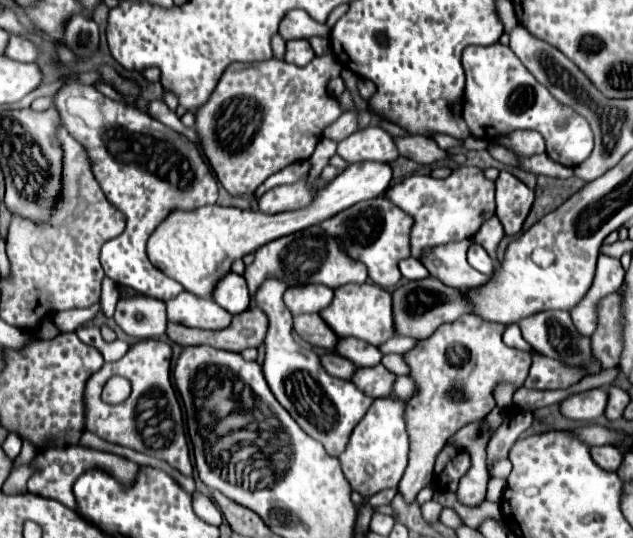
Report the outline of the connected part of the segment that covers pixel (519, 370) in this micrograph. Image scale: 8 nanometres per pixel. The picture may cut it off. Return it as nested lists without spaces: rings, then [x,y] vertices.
[[[470,314],[452,324],[442,324],[430,338],[420,340],[416,348],[404,354],[410,366],[410,378],[418,386],[418,396],[406,402],[406,426],[410,430],[410,460],[398,490],[412,502],[414,496],[432,480],[434,462],[446,440],[460,428],[480,422],[496,408],[494,390],[506,382],[516,388],[524,386],[532,358],[528,352],[508,348],[502,342],[506,326],[480,320]]]

